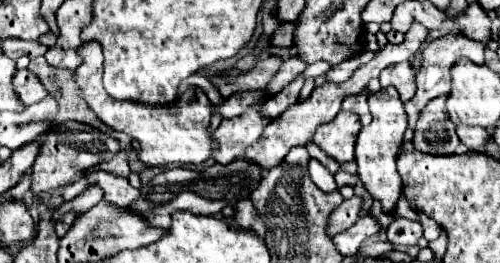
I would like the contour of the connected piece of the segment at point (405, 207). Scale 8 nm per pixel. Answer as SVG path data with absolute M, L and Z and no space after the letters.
M401 194L401 197L399 198L399 200L398 200L397 205L398 205L397 208L396 208L397 216L420 222L419 217L410 208L407 200L402 196L402 194Z

